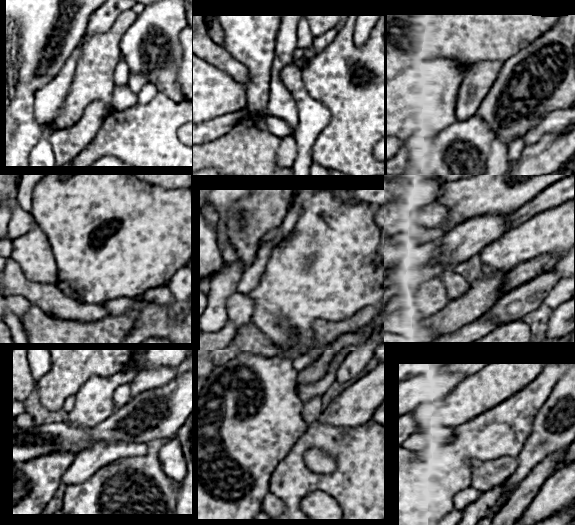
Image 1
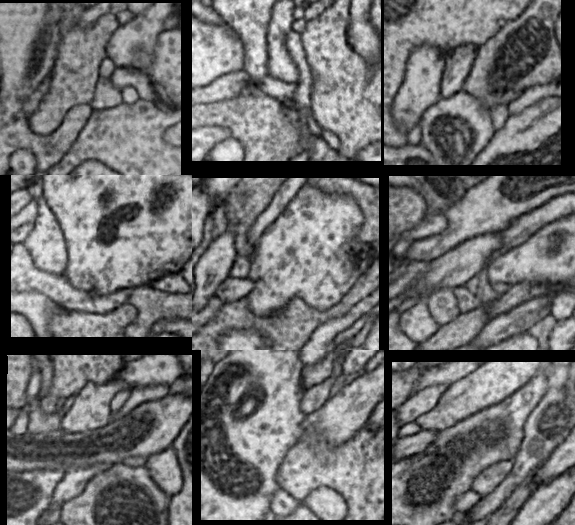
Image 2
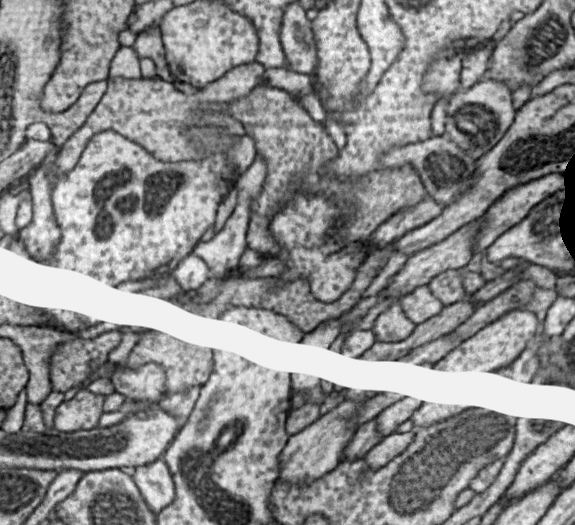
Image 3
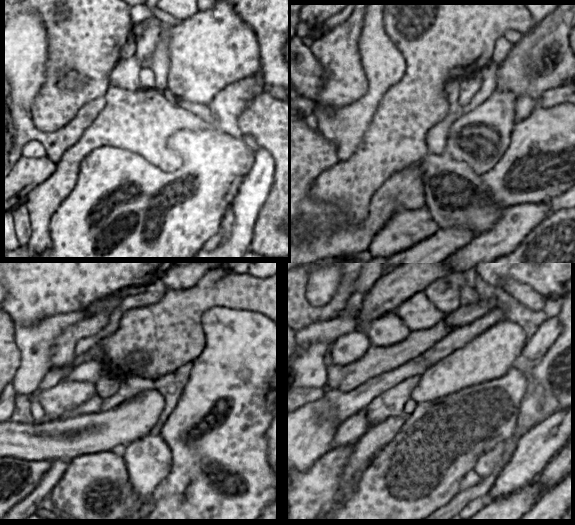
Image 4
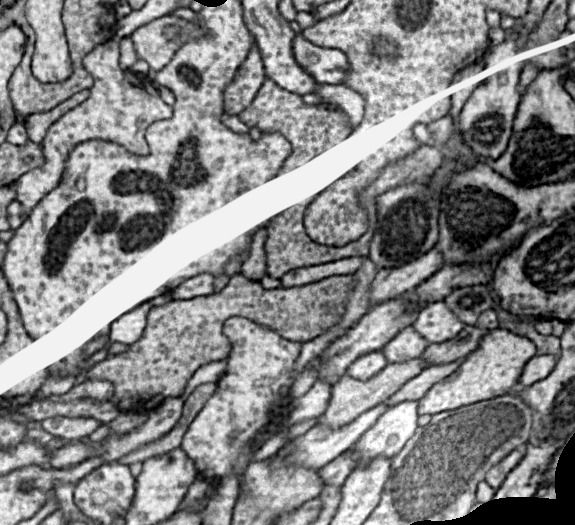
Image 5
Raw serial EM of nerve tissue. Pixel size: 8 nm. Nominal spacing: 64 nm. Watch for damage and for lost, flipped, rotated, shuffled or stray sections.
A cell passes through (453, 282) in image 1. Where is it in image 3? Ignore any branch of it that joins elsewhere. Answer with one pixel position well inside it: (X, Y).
(473, 282)

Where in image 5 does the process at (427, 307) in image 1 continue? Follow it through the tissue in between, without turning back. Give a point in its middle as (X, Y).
(468, 303)

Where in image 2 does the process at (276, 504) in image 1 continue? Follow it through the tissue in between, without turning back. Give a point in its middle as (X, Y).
(282, 504)

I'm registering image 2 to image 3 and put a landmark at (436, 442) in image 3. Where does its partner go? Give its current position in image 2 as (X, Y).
(447, 441)

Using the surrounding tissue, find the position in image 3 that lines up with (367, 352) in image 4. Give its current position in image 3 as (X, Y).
(374, 345)

